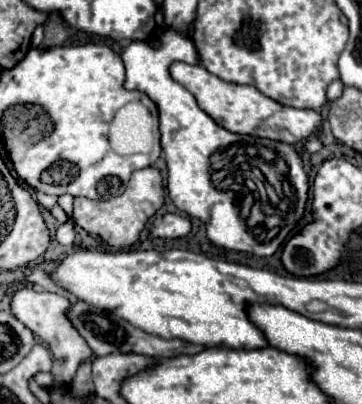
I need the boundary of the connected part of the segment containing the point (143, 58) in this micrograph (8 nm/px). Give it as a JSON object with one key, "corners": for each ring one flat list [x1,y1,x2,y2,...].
{"corners":[[166,31,160,37,158,49,150,47,148,43,136,41,122,51,122,59,126,65,124,87,148,93,148,97,152,97,152,101,156,101,158,105,162,153,168,165,168,195,172,203,190,217,200,219,206,225,208,239,218,247,258,257,272,257,274,253,278,253,304,219,304,209,308,201,308,175,302,167,302,159,296,147,280,141,232,133,220,127,206,111,200,109,194,95,170,77,172,63,196,61,196,47,192,45,192,39]]}

